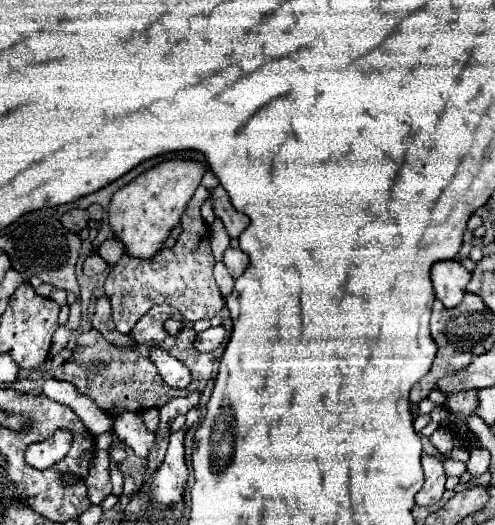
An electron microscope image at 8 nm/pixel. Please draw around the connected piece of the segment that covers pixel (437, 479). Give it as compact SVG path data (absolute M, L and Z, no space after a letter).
M422 456L422 468L424 468L424 488L416 494L416 504L420 506L432 506L436 504L444 490L446 490L446 472L442 466L442 460L436 456Z

